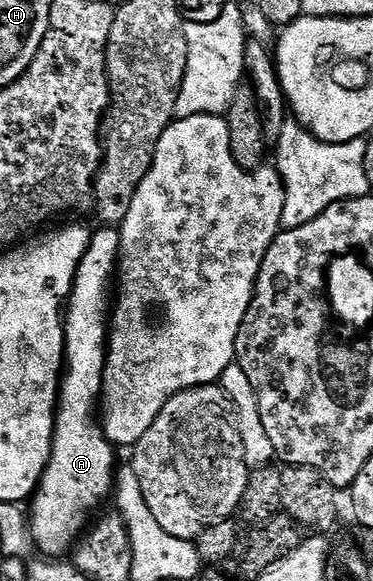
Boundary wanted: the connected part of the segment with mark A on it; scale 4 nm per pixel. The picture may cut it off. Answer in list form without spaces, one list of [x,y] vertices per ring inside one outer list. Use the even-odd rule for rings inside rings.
[[[99,228],[91,235],[91,243],[85,256],[79,261],[75,273],[75,284],[65,310],[65,333],[67,353],[65,373],[59,388],[59,405],[55,411],[55,435],[51,445],[51,459],[45,468],[39,489],[30,499],[29,525],[36,547],[47,556],[63,556],[76,545],[77,539],[88,529],[91,513],[102,504],[103,498],[112,497],[116,485],[116,447],[103,433],[97,411],[101,406],[103,392],[103,366],[107,363],[109,345],[109,311],[113,306],[113,279],[117,274],[119,260],[119,231],[115,228]]]

